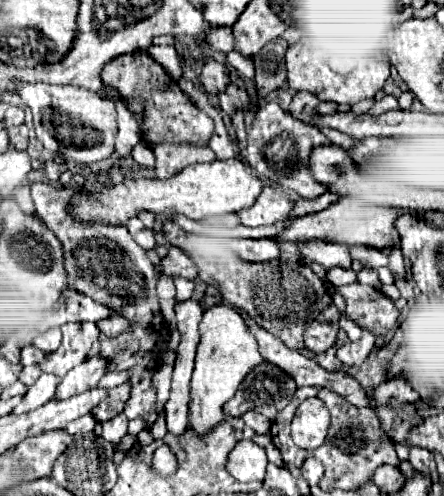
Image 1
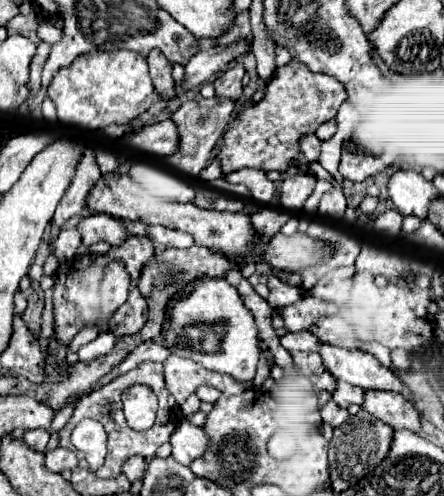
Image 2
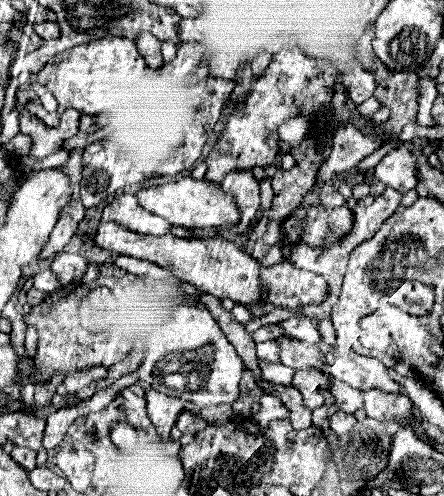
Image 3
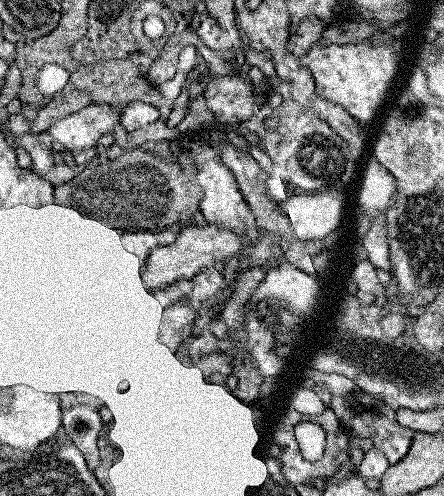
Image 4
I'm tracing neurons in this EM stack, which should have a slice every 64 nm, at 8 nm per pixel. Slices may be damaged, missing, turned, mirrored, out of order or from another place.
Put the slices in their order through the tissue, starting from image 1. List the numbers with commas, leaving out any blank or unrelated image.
1, 2, 3, 4

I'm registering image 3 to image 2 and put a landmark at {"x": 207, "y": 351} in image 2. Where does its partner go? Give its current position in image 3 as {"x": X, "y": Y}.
{"x": 190, "y": 386}

